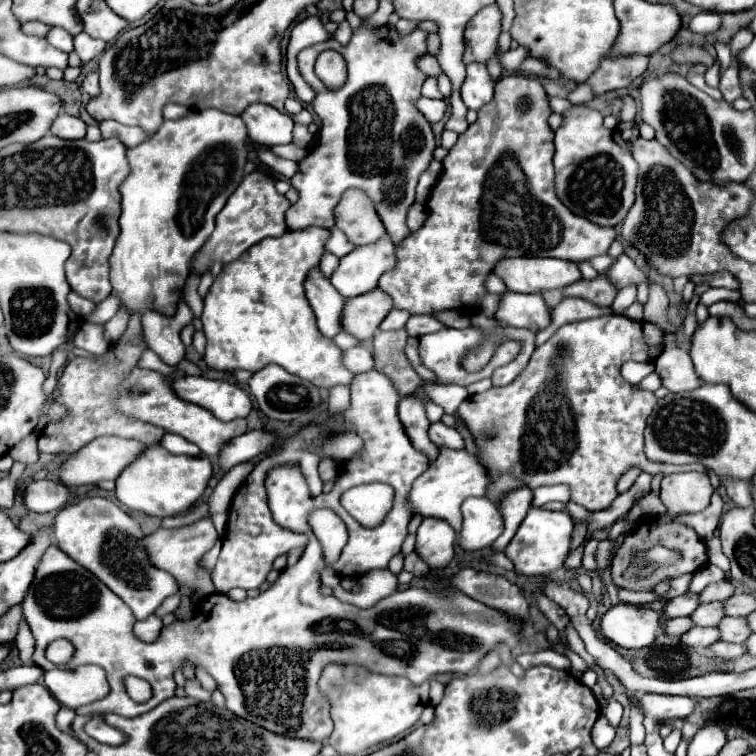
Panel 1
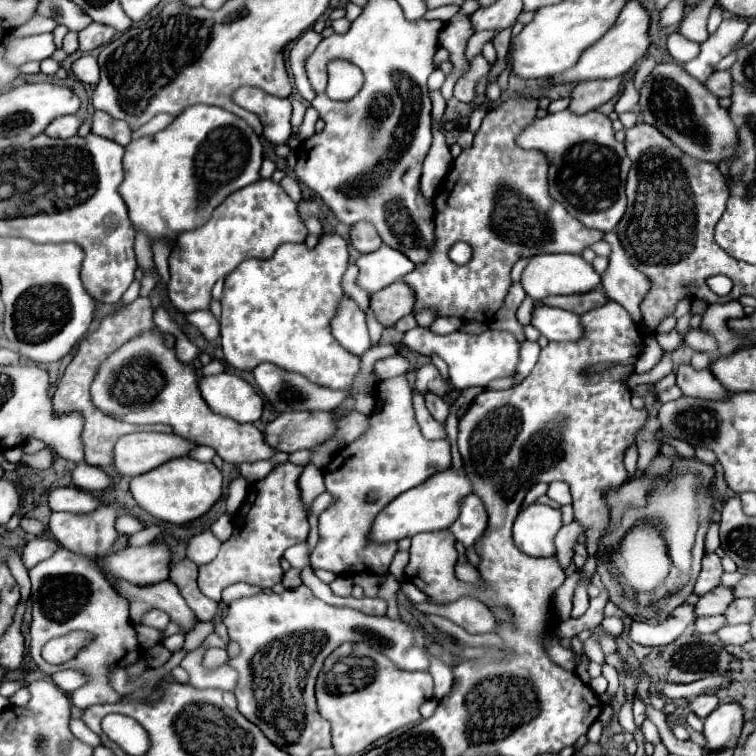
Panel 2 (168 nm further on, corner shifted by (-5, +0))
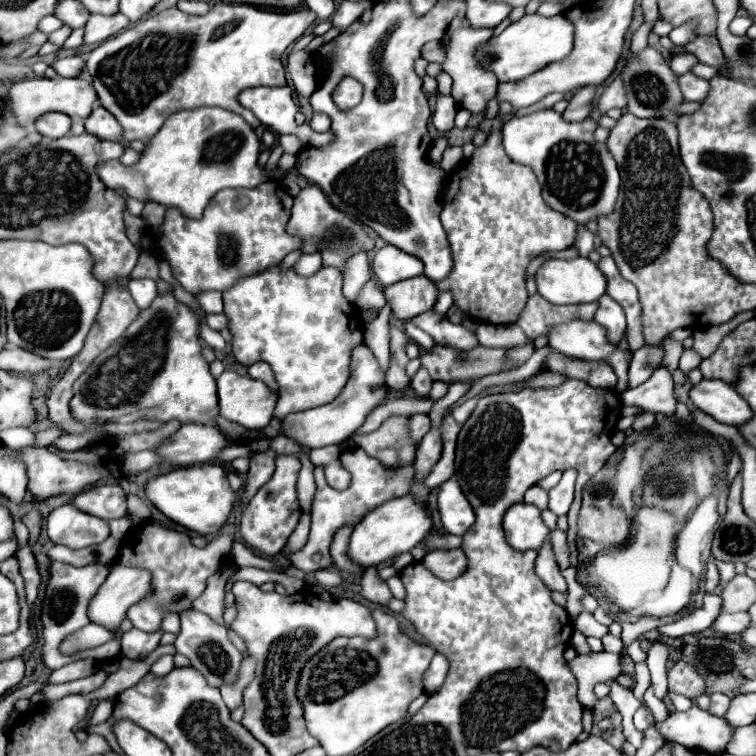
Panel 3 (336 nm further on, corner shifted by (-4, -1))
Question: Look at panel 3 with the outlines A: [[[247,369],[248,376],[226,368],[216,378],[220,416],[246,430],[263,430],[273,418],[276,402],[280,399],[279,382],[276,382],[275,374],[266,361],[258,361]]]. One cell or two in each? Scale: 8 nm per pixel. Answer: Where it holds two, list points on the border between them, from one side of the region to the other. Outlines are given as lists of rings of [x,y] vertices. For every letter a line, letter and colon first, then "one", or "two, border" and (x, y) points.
A: two, border (248, 376), (261, 380), (277, 394)

